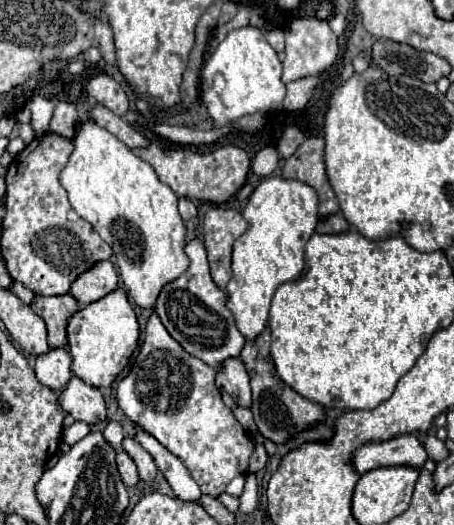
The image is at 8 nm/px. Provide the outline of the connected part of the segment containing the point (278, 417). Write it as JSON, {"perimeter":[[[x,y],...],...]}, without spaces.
{"perimeter":[[[263,330],[255,340],[247,340],[245,348],[241,350],[241,360],[251,376],[251,388],[253,388],[253,418],[259,428],[259,432],[273,440],[275,444],[283,444],[289,440],[295,432],[307,430],[311,424],[323,420],[323,408],[317,402],[311,402],[303,396],[299,396],[293,388],[289,388],[279,374],[275,372],[275,364],[269,354],[269,330]]]}

